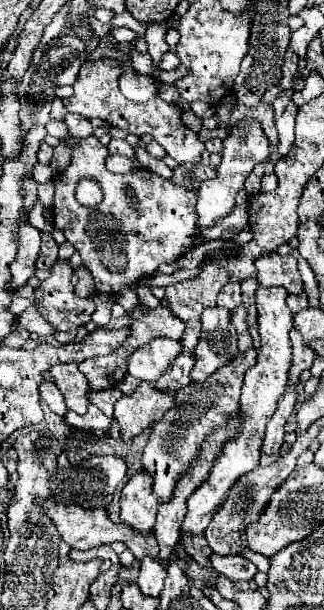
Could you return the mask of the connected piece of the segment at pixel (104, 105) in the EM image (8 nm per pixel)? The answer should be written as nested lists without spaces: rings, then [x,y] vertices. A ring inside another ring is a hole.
[[[93,60],[93,62],[85,62],[79,70],[79,78],[75,80],[73,88],[75,94],[67,100],[63,100],[65,108],[73,114],[81,114],[83,118],[101,118],[103,122],[117,126],[129,134],[135,134],[139,138],[143,138],[145,134],[151,134],[165,150],[167,154],[177,160],[179,164],[185,162],[193,162],[199,164],[201,162],[201,154],[205,150],[203,142],[199,140],[199,136],[189,130],[183,122],[181,122],[181,110],[173,104],[163,102],[159,96],[151,98],[145,104],[135,104],[131,100],[127,100],[117,86],[121,74],[121,66],[115,60]]]

